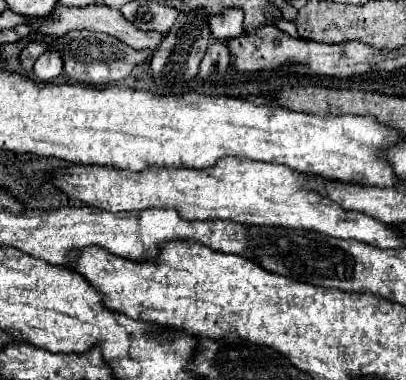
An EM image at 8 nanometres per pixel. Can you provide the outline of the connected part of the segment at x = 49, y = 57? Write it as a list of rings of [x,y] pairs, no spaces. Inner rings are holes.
[[[46,51],[38,57],[38,61],[32,69],[32,77],[38,83],[50,83],[62,73],[62,67],[64,67],[64,63],[60,63],[60,55],[56,55],[56,51]]]

